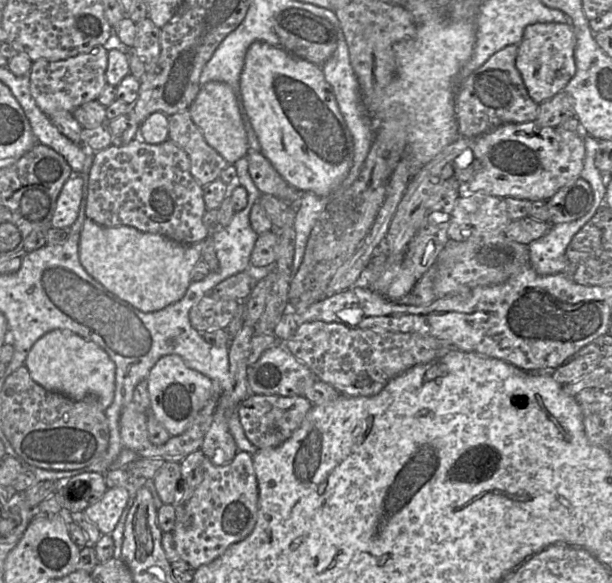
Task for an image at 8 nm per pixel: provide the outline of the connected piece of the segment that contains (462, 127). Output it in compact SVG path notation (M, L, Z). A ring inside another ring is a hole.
M510 44L494 53L462 83L456 97L456 118L459 134L479 137L500 125L536 121L539 104L528 94L516 68L518 44Z

